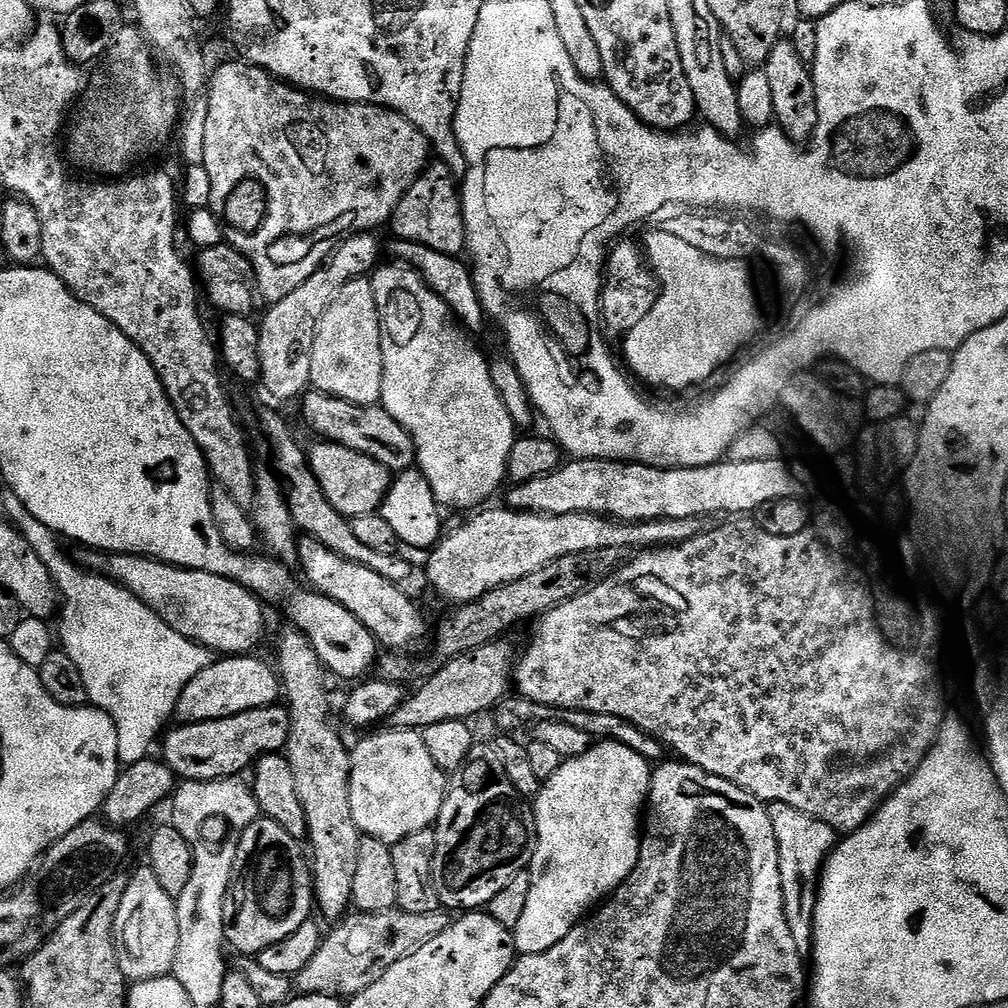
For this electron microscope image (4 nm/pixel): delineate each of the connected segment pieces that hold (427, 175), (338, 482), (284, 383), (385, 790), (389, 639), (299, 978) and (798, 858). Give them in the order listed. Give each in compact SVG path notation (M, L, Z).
M429 163L424 173L410 186L410 190L406 190L402 202L398 202L390 228L396 231L395 235L399 239L421 244L442 254L460 256L465 251L462 192L457 177L453 176L445 164Z
M321 440L315 443L307 451L308 462L330 504L348 519L379 511L392 481L388 468L374 461L372 456L350 450L341 444Z
M358 232L348 240L336 247L335 252L324 261L322 267L314 270L298 290L290 290L286 298L282 298L277 304L271 305L264 316L264 321L259 321L260 337L258 338L258 358L260 359L260 379L259 383L264 384L264 388L276 400L292 400L303 397L309 391L312 379L310 378L310 358L314 350L314 338L316 337L316 326L318 317L326 314L330 302L346 286L346 282L359 280L367 277L381 263L380 244L375 240L372 232Z
M393 727L388 732L380 731L384 730L373 731L368 734L373 736L366 737L357 748L351 749L350 814L354 814L354 826L358 826L360 833L391 846L402 842L402 838L410 834L418 834L418 830L435 825L448 796L450 780L438 762L430 758L430 750L426 750L426 742L419 731Z
M301 539L298 544L298 564L304 567L304 574L315 591L326 598L338 602L338 606L346 606L366 630L384 650L408 650L424 636L424 616L419 612L417 601L411 600L394 582L386 582L382 574L374 574L366 566L358 562L350 562L342 558L342 554L334 554L334 550L326 550L322 542Z
M394 907L378 914L356 912L345 915L342 922L333 927L337 928L321 939L318 954L314 954L314 958L310 958L310 962L306 962L306 966L302 966L300 973L294 977L295 991L305 996L326 994L341 998L362 994L362 990L366 990L366 986L374 986L374 982L378 982L378 978L382 978L394 962L402 962L402 958L422 950L430 938L438 938L449 923L449 913L444 910L430 914L406 914Z
M768 804L767 809L770 814L770 826L774 826L774 838L778 842L786 918L794 934L794 942L800 947L801 953L808 954L812 950L816 900L820 896L820 877L833 848L838 843L838 833L826 826L826 822L810 814L802 814L802 810L794 810L794 806Z

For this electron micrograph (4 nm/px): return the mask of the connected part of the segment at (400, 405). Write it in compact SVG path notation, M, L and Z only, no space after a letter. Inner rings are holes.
M399 262L385 263L377 267L371 273L372 289L374 290L374 302L378 306L380 315L380 333L382 334L382 362L384 363L384 377L382 378L382 394L380 395L380 404L398 422L408 431L410 438L416 447L415 467L424 475L426 482L430 482L430 490L434 490L434 498L445 509L448 508L472 508L479 509L487 505L488 500L500 488L500 483L505 483L508 475L508 459L510 450L518 438L518 429L516 423L506 414L506 406L494 386L494 378L490 378L490 360L486 355L480 353L480 348L475 344L477 342L461 325L455 316L452 315L448 304L440 295L429 286L426 281L420 277L420 273L415 268L409 268L407 264Z

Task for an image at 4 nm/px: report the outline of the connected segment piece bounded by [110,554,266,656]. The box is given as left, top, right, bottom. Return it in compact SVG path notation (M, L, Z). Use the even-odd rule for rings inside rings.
M115 554L111 560L111 579L130 590L130 594L154 610L154 614L161 616L178 634L201 644L213 654L239 656L257 651L264 636L266 608L238 582L202 570L175 568L173 564L163 564L145 556Z

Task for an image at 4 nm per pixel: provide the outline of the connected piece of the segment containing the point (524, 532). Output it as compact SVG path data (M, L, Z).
M507 506L492 507L477 511L473 520L466 521L452 533L449 531L431 549L426 565L427 583L431 591L433 588L452 606L474 602L490 590L518 578L526 578L526 574L534 574L534 570L542 570L546 562L566 558L566 554L582 554L603 548L651 550L680 544L683 540L700 536L710 527L709 521L704 518L643 520L641 524L625 524L581 512L547 516L541 512L517 512Z

